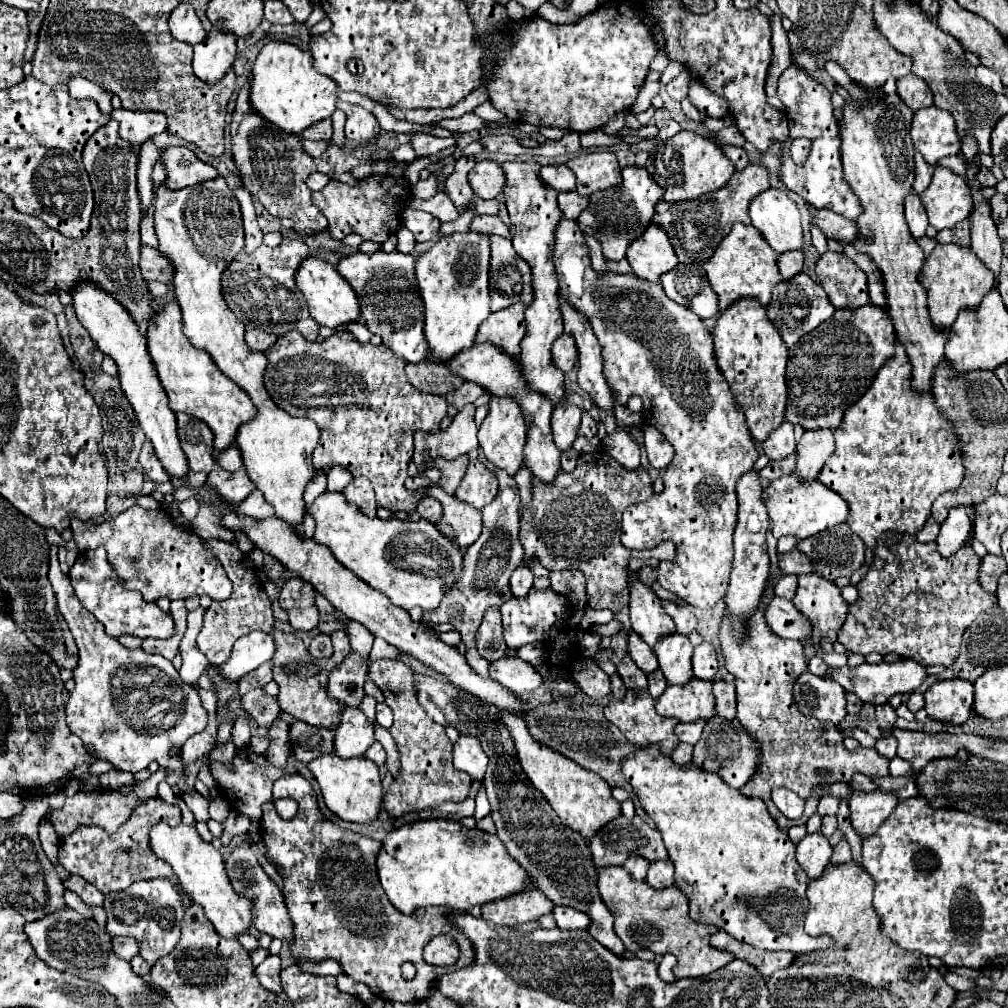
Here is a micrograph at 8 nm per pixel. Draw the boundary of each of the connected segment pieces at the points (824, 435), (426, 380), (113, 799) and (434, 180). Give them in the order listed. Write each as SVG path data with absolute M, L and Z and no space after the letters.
M808 430L796 448L796 474L800 478L816 478L826 460L834 454L832 430Z
M432 362L408 364L406 376L412 386L430 394L440 394L440 396L446 396L464 384L464 380L460 380L458 376L452 378L442 364L432 364Z
M158 768L148 780L144 782L136 782L136 784L130 784L130 786L122 786L118 790L104 790L104 788L96 788L94 792L86 794L86 792L76 792L72 798L66 798L66 804L62 810L50 810L48 812L48 820L54 824L56 828L56 834L58 838L64 838L68 834L74 832L76 826L80 824L96 824L100 828L104 828L106 832L116 832L116 828L128 820L132 808L136 806L136 798L150 798L150 796L156 796L156 788L158 784L166 778L164 774L164 768Z
M430 174L426 180L418 180L412 186L412 194L416 198L427 200L435 196L438 192L438 174Z

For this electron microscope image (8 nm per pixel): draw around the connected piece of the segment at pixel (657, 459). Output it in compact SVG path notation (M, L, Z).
M645 426L644 443L645 449L648 450L650 466L662 470L672 462L672 456L674 456L672 444L664 438L664 434L660 434L660 430L656 430L654 426Z

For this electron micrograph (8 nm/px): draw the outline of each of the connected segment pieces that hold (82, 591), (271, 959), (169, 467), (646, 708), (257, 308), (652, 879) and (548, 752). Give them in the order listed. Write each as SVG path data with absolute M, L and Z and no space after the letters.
M104 548L80 552L70 570L70 582L72 582L74 594L82 602L82 606L104 624L106 634L112 638L120 638L124 634L132 634L132 636L140 636L140 638L150 638L150 636L152 638L170 638L176 632L172 616L162 612L156 602L146 602L140 592L124 588L122 580L116 576L112 566L108 564Z
M268 954L268 958L256 968L256 976L258 976L260 984L266 990L282 994L282 986L280 986L280 956Z
M80 282L80 286L76 286L72 292L72 300L74 300L72 306L76 310L80 324L88 330L96 346L118 364L120 386L136 412L140 428L144 430L146 438L152 442L164 470L172 478L184 478L188 474L188 462L178 442L176 416L168 406L168 398L164 394L164 388L160 386L156 368L150 360L150 354L146 348L146 336L138 330L128 310L124 310L110 294L106 294L104 290L98 290L92 282Z
M648 690L646 692L642 692L640 696L636 696L634 692L626 692L626 696L624 696L624 700L616 700L616 698L612 698L610 702L608 702L608 706L604 708L604 714L606 714L606 718L612 722L612 724L616 724L620 730L622 730L622 734L626 736L626 740L628 742L632 742L632 744L636 744L636 746L658 746L658 750L662 752L662 754L672 754L674 750L676 750L676 746L678 746L678 738L676 738L676 734L674 734L674 728L676 728L676 718L664 718L664 716L658 716L656 714L656 710L654 710L654 698L648 694Z
M288 236L276 248L262 244L256 254L240 252L234 258L222 276L222 288L228 306L232 306L232 312L246 324L246 328L260 328L276 336L298 330L310 342L318 338L318 322L310 318L304 294L296 290L296 270L304 258L308 258L308 246L304 240Z
M668 858L668 860L652 862L650 864L650 870L648 870L648 876L646 876L646 882L652 888L672 886L674 884L674 866L672 866L672 860Z
M500 712L500 720L504 720L504 726L508 728L508 732L512 736L516 754L520 758L520 766L526 772L528 780L532 782L532 786L536 790L540 790L544 794L544 798L550 802L550 806L554 808L554 812L566 826L580 832L588 840L604 824L608 824L610 820L614 820L620 814L620 802L616 802L612 798L612 788L598 774L584 770L580 764L572 762L570 758L564 758L562 754L556 754L556 750L544 746L542 742L536 742L532 738L524 718L520 718L512 712Z

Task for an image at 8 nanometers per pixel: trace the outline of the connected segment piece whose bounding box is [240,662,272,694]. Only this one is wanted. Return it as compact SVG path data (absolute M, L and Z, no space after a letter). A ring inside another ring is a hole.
M266 662L258 670L252 670L250 674L246 674L240 680L240 694L246 694L248 690L258 686L266 686L268 682L272 682L272 662Z

